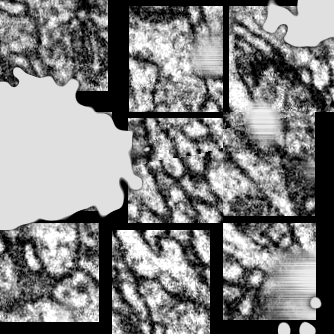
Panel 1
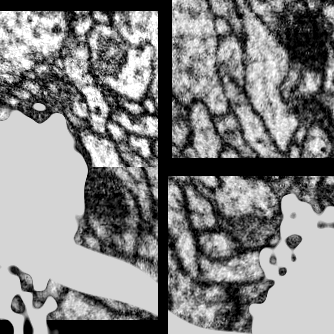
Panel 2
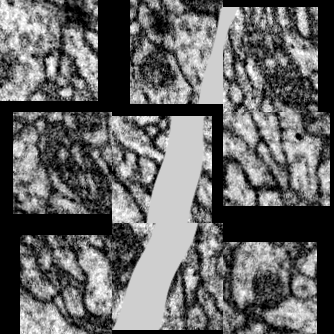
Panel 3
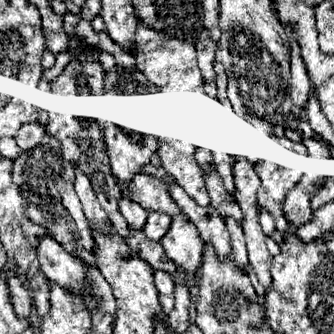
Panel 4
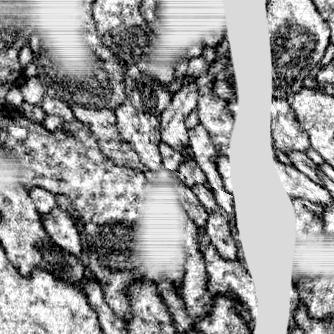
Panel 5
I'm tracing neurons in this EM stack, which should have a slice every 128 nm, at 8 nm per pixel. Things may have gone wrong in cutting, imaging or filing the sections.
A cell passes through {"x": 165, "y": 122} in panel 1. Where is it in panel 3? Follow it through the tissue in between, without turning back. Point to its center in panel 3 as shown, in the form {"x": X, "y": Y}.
{"x": 194, "y": 38}

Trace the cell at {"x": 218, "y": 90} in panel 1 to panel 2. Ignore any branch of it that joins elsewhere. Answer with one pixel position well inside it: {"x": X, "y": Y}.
{"x": 230, "y": 55}

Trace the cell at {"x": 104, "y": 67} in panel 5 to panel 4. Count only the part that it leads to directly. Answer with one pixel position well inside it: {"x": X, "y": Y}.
{"x": 85, "y": 148}

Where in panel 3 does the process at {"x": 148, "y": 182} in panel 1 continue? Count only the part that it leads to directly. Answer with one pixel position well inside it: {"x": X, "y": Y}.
{"x": 119, "y": 210}

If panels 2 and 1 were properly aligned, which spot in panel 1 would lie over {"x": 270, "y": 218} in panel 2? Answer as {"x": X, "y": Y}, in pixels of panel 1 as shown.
{"x": 258, "y": 235}

